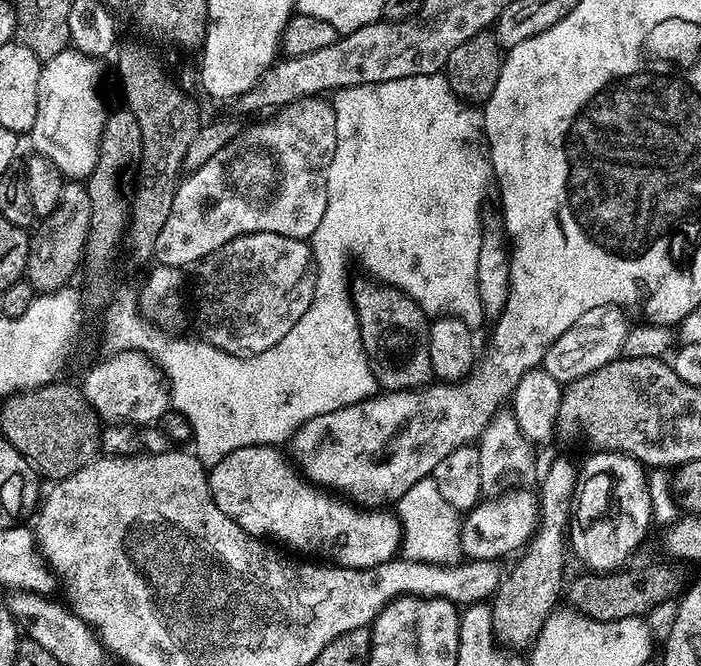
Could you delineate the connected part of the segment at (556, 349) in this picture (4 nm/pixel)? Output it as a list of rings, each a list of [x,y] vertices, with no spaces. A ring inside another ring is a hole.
[[[612,305],[595,308],[582,314],[578,322],[570,326],[557,342],[551,344],[543,356],[541,367],[564,386],[609,364],[621,355],[624,348],[628,329],[628,321],[626,322],[624,316],[625,313],[621,309]]]

